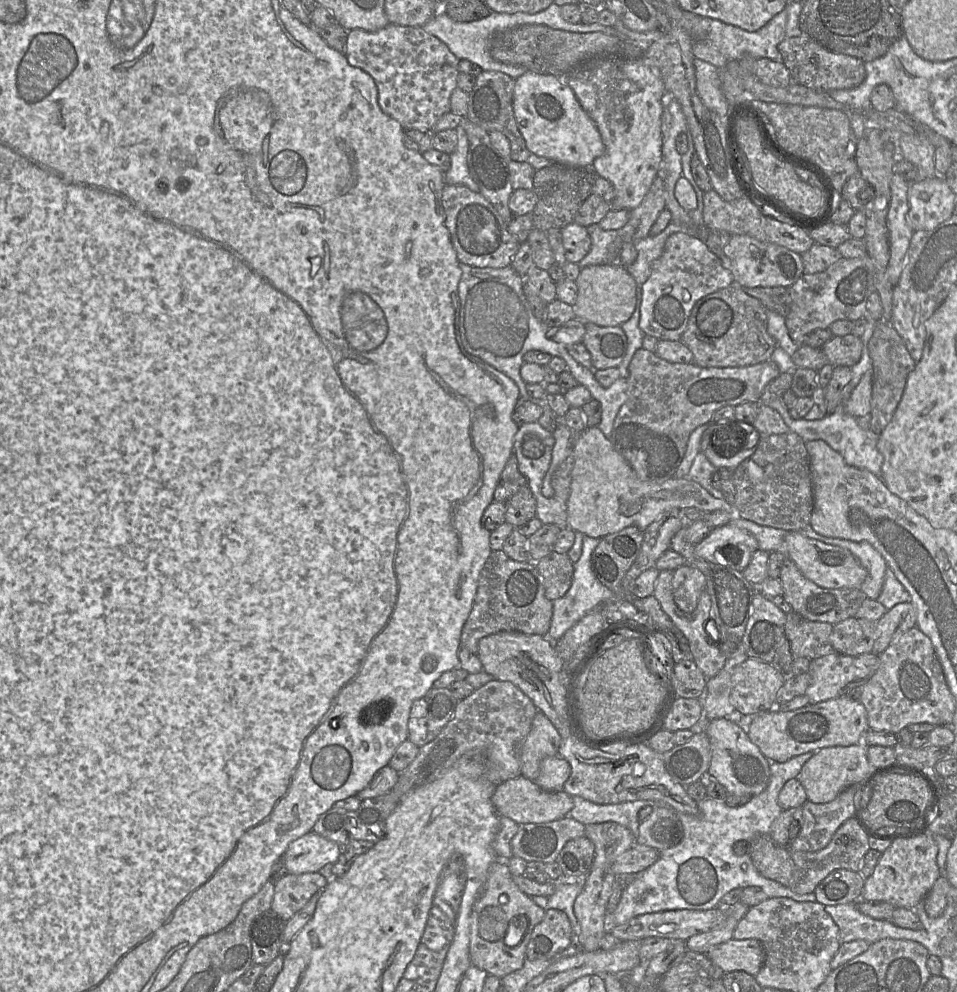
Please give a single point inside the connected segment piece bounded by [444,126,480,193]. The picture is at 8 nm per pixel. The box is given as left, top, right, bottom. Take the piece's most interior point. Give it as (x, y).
(458, 174)

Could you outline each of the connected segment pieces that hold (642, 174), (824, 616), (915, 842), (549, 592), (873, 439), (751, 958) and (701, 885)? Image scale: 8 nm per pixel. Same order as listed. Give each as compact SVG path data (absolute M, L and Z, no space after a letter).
M594 57L581 64L563 80L573 90L582 108L595 122L605 152L592 164L596 173L610 181L622 209L629 211L640 205L654 179L660 175L662 160L661 117L665 107L666 89L658 69L645 58L623 59L617 57Z
M789 558L781 569L779 580L783 588L782 598L784 601L791 606L793 612L809 621L820 621L835 625L848 618L853 618L867 598L860 589L831 589L816 585L807 579Z
M928 832L910 839L896 839L881 854L872 875L865 879L861 899L915 909L940 877L937 854L938 847Z
M552 551L535 565L543 579L546 598L554 601L564 596L571 586L574 572L574 563L567 553Z
M777 398L767 405L778 411L790 431L798 434L805 442L823 440L833 450L838 452L848 465L868 470L874 475L881 477L884 457L877 448L879 435L871 429L863 430L858 425L856 418L843 410L843 406L839 406L839 409L835 412L827 414L820 420L808 421L805 419L793 419L782 398Z
M730 939L712 947L706 955L725 973L745 971L755 976L760 971L765 951L762 944L756 939Z
M814 751L794 756L786 762L769 761L770 779L767 787L758 795L744 805L731 807L725 804L723 799L705 797L697 802L699 813L696 815L675 811L682 828L683 838L670 848L659 851L659 859L647 869L635 874L634 880L623 890L621 899L615 910L615 922L623 924L630 919L647 913L655 913L670 910L709 910L720 905L721 898L731 890L745 888L748 886L760 887L769 898L784 897L797 902L816 902L815 894L796 894L790 887L762 876L752 863L750 855L736 855L733 851L734 843L738 841L750 842L758 835L770 835L770 827L773 821L779 816L782 809L778 804L778 795L784 784L792 778L797 778L804 763L809 760Z

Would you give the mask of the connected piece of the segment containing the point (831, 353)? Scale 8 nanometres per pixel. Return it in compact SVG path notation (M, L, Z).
M850 333L844 336L833 336L821 350L832 366L851 368L860 360L862 348L861 338Z

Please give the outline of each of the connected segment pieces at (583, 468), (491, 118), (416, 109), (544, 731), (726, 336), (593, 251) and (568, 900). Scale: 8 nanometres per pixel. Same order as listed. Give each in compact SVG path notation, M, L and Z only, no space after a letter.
M587 427L577 433L573 444L573 469L567 501L567 526L572 530L600 539L629 526L644 531L663 514L686 508L697 508L702 512L725 511L736 515L734 505L724 499L714 498L688 477L674 477L662 483L640 480L598 427Z
M482 71L476 78L473 90L469 93L467 118L485 131L498 131L510 142L511 160L527 162L531 152L518 129L513 111L513 92L515 80L502 72Z
M389 23L375 32L350 30L344 55L350 65L362 69L373 78L378 89L378 104L381 110L395 119L403 130L432 131L440 117L450 112L451 94L457 87L459 59L445 43L426 32L423 27Z
M540 711L520 750L521 776L534 781L539 775L541 761L558 755L561 736L552 722Z
M737 282L700 299L690 314L681 341L693 354L693 363L702 368L727 368L753 366L772 358L777 343L768 332L766 308L748 295Z
M599 224L587 228L591 238L591 248L588 254L578 263L580 269L592 265L621 265L620 252L623 246L618 230L604 230Z
M582 880L581 882L555 884L555 892L549 896L530 896L544 910L557 909L567 914L575 934L575 946L578 945L578 936L581 934L581 928L573 906L581 890Z

